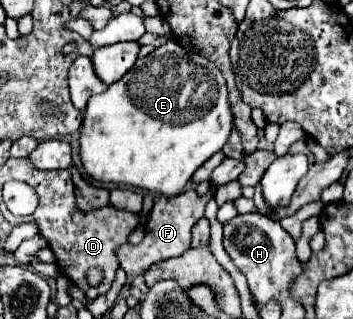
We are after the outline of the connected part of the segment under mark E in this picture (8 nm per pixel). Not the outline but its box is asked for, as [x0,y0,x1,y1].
[79,41,233,197]

